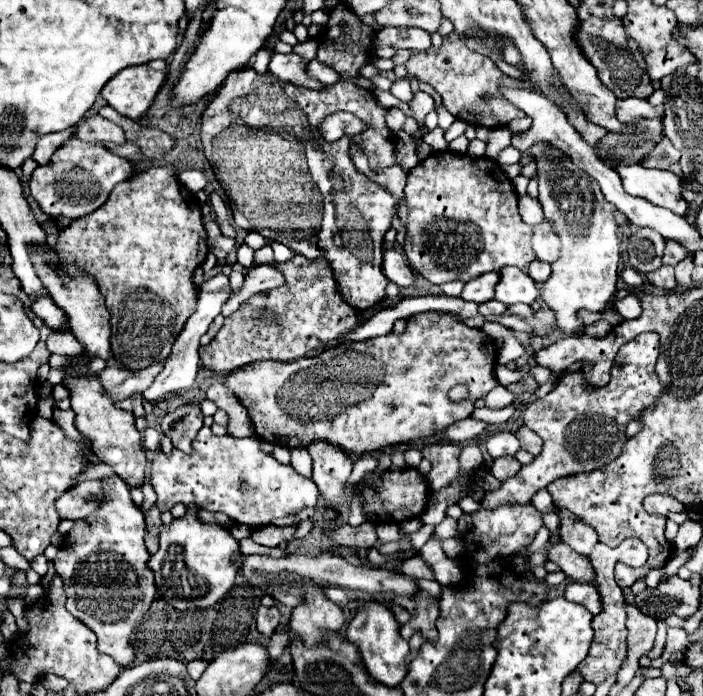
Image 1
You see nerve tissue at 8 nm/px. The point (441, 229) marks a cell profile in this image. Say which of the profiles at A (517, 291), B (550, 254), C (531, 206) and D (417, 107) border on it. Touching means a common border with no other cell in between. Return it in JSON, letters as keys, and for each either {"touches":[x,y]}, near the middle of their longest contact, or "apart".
{"A":{"touches":[513,266]},"B":{"touches":[531,243]},"C":{"touches":[521,216]},"D":"apart"}

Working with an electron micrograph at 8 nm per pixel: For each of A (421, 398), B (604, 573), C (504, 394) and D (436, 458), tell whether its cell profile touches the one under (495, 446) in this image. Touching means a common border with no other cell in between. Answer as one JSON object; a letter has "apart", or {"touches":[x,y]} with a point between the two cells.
{"A":"apart","B":"apart","C":"apart","D":"apart"}

